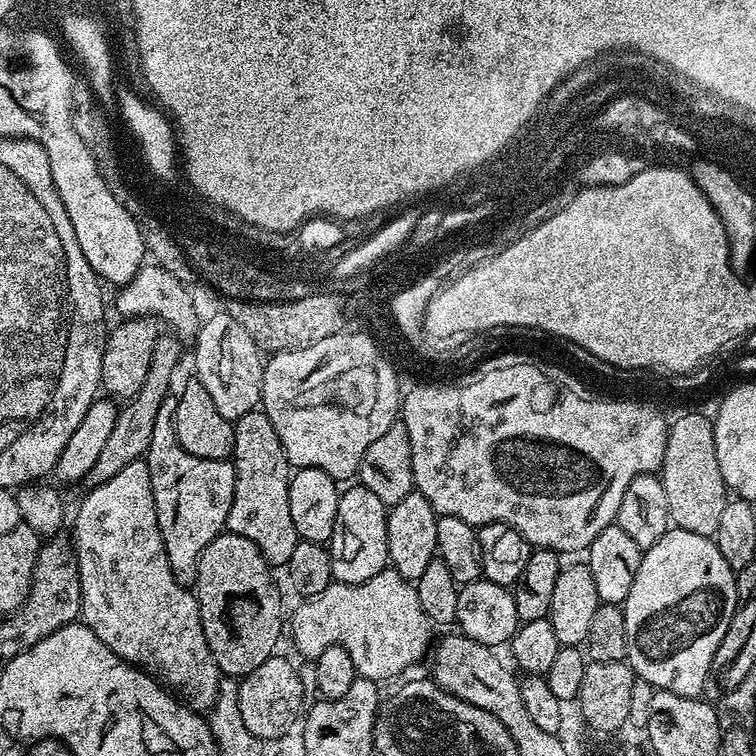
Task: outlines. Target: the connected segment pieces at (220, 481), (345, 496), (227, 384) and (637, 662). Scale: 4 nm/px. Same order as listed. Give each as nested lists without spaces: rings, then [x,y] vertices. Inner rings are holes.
[[[170,394],[158,406],[158,418],[154,421],[154,434],[150,438],[147,462],[154,490],[154,506],[158,514],[158,526],[162,534],[162,542],[166,546],[166,558],[170,562],[170,570],[174,578],[185,586],[195,585],[198,574],[198,562],[202,558],[202,550],[214,542],[221,532],[225,531],[230,514],[230,506],[234,498],[234,482],[236,481],[236,465],[232,460],[211,460],[198,458],[186,450],[178,442],[174,434],[174,410],[178,406],[178,395]]]
[[[362,486],[345,487],[340,493],[338,518],[330,541],[332,575],[342,584],[361,584],[389,567],[388,513],[382,498]]]
[[[229,314],[212,316],[203,321],[194,341],[196,347],[195,379],[206,386],[206,394],[214,398],[214,406],[222,418],[233,422],[241,420],[247,412],[257,411],[264,377],[265,361],[254,339]]]
[[[673,527],[654,546],[640,557],[638,574],[634,574],[634,586],[622,605],[626,618],[626,663],[639,679],[652,684],[653,689],[673,692],[679,696],[699,697],[709,683],[708,672],[713,671],[714,654],[730,618],[734,618],[738,597],[736,594],[737,573],[722,558],[715,539],[702,534],[690,534],[690,530]]]

